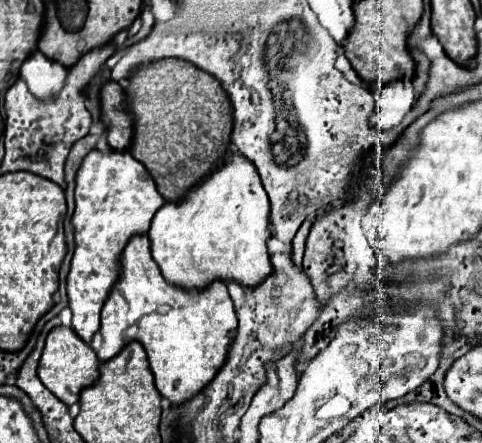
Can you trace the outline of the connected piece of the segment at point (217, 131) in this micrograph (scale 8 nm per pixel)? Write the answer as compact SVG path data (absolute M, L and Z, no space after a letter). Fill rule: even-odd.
M166 58L152 62L150 66L140 66L134 78L130 78L126 96L130 114L134 118L134 140L130 154L148 168L158 192L166 200L180 202L180 198L184 198L184 194L196 182L202 182L214 168L218 168L228 154L232 132L232 104L228 104L228 94L212 74L198 70L186 60Z

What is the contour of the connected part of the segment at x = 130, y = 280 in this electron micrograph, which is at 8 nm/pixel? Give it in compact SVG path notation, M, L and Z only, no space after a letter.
M134 236L122 252L120 280L102 308L102 346L96 356L100 362L108 362L128 342L140 342L148 354L158 392L172 406L180 406L180 402L188 402L192 394L208 386L216 370L224 366L228 342L232 342L228 332L236 330L236 322L238 318L224 282L218 280L202 292L178 290L164 280L158 264L152 260L148 236Z

